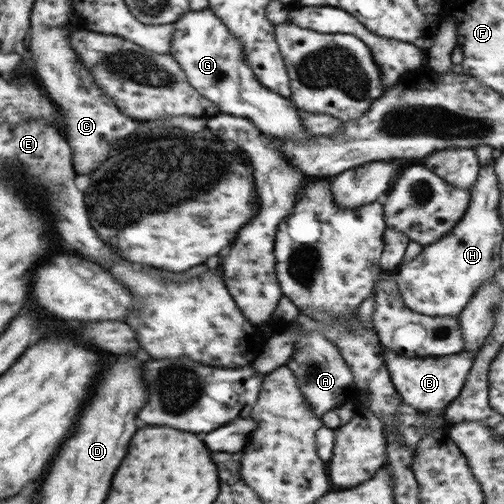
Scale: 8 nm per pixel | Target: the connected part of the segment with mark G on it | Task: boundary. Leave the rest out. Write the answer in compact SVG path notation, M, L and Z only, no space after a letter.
M209 8L188 10L174 22L174 27L176 33L170 40L170 54L184 69L190 85L218 105L220 112L247 118L267 136L296 142L310 138L311 134L302 125L298 110L290 103L292 100L269 91L256 79L253 68L246 61L244 45L238 43L224 22Z

